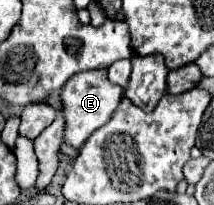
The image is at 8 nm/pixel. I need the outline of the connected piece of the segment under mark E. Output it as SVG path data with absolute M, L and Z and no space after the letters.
M106 69L86 71L86 73L78 73L78 75L70 77L70 81L62 87L62 93L60 93L62 113L64 113L64 121L66 121L64 143L72 145L72 147L82 147L84 141L112 117L122 95L124 95L124 89L120 85L114 85L108 81Z

